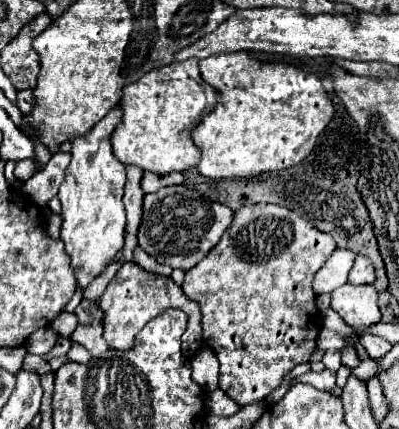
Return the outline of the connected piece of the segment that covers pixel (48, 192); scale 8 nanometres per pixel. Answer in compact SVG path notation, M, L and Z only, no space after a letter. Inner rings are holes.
M55 153L41 171L37 171L31 179L21 185L21 193L41 209L47 209L47 203L57 195L57 189L63 181L63 171L69 161L69 153Z

